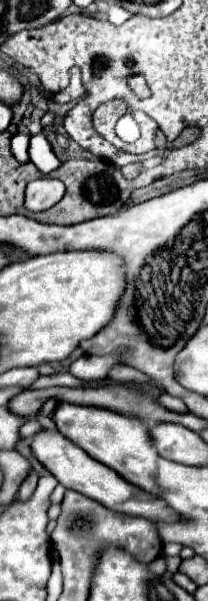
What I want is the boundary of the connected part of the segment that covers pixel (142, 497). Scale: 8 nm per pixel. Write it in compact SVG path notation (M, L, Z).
M39 430L31 438L31 450L33 450L33 456L45 466L49 474L57 478L61 486L85 494L101 502L109 510L117 510L117 512L131 514L131 516L143 516L147 520L163 520L163 522L175 520L175 514L167 508L163 498L139 490L137 486L125 482L117 472L113 472L105 464L91 460L89 454L85 454L79 446L75 446L75 442L71 442L67 436L59 434L59 430Z

